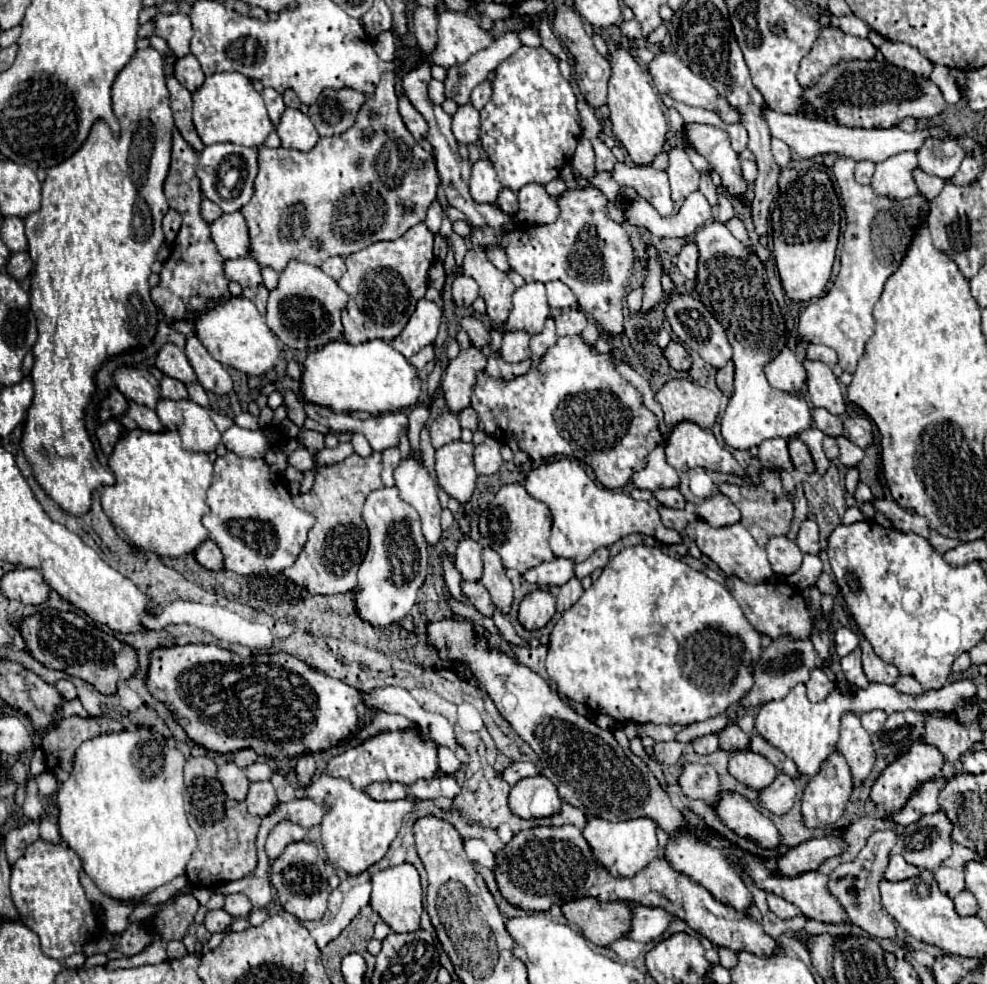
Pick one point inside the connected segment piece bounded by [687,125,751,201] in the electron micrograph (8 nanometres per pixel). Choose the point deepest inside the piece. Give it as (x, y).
(712, 143)

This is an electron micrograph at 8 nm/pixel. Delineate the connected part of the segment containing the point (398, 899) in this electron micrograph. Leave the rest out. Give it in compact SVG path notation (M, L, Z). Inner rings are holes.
M403 863L397 867L389 867L385 871L379 871L371 879L373 891L371 891L371 907L381 915L381 919L391 925L395 933L409 933L419 929L419 917L421 917L421 883L419 873L411 863Z

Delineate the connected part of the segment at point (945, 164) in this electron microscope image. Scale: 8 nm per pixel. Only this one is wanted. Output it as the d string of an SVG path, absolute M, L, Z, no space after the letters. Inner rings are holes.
M921 147L921 151L917 153L919 167L921 167L927 175L935 175L935 177L941 177L941 179L951 179L951 177L959 171L959 165L961 165L961 161L925 159L925 157L927 157L927 151L925 151L925 147Z

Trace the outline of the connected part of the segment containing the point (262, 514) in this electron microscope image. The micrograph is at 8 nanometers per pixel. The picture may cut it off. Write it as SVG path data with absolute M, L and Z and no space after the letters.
M227 451L223 457L217 457L215 461L215 475L211 489L207 491L207 505L209 505L209 515L203 517L203 525L207 527L211 539L219 545L223 553L223 565L225 569L237 573L237 575L255 575L255 573L269 573L277 575L283 569L291 567L305 541L309 529L315 525L315 519L311 513L297 509L293 505L293 499L287 491L287 485L281 475L273 473L271 467L267 465L265 459L245 459L235 455L233 451Z

